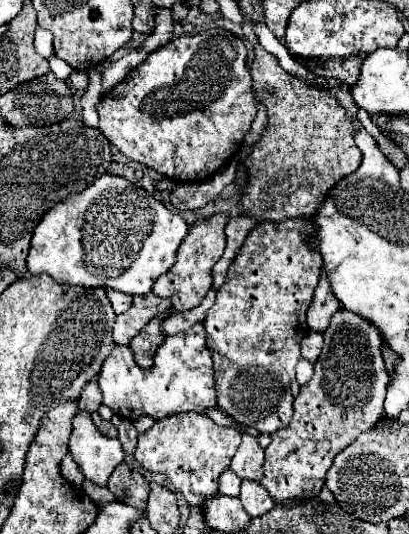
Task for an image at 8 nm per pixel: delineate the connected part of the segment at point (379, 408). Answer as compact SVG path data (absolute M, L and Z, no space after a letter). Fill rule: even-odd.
M343 307L331 317L331 323L325 331L325 345L323 351L315 363L315 375L311 381L307 381L299 395L293 401L293 419L287 429L279 429L271 435L271 445L265 449L265 475L261 479L261 485L269 491L275 503L281 503L285 499L297 499L305 493L317 495L325 483L325 473L331 467L335 455L343 451L349 443L357 439L363 431L377 425L383 411L385 401L385 387L387 387L387 371L381 357L381 335L363 319L361 315L355 315L353 311L343 311Z

